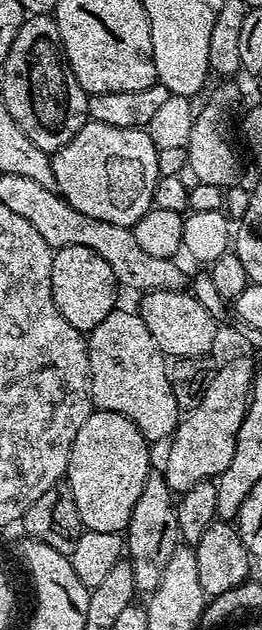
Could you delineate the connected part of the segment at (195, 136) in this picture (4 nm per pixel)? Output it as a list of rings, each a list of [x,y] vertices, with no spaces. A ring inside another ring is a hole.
[[[234,81],[222,82],[225,83],[215,87],[211,94],[208,93],[204,109],[194,115],[185,155],[196,181],[226,189],[239,178],[239,158],[233,140],[233,110],[239,98],[239,90],[231,83]]]

